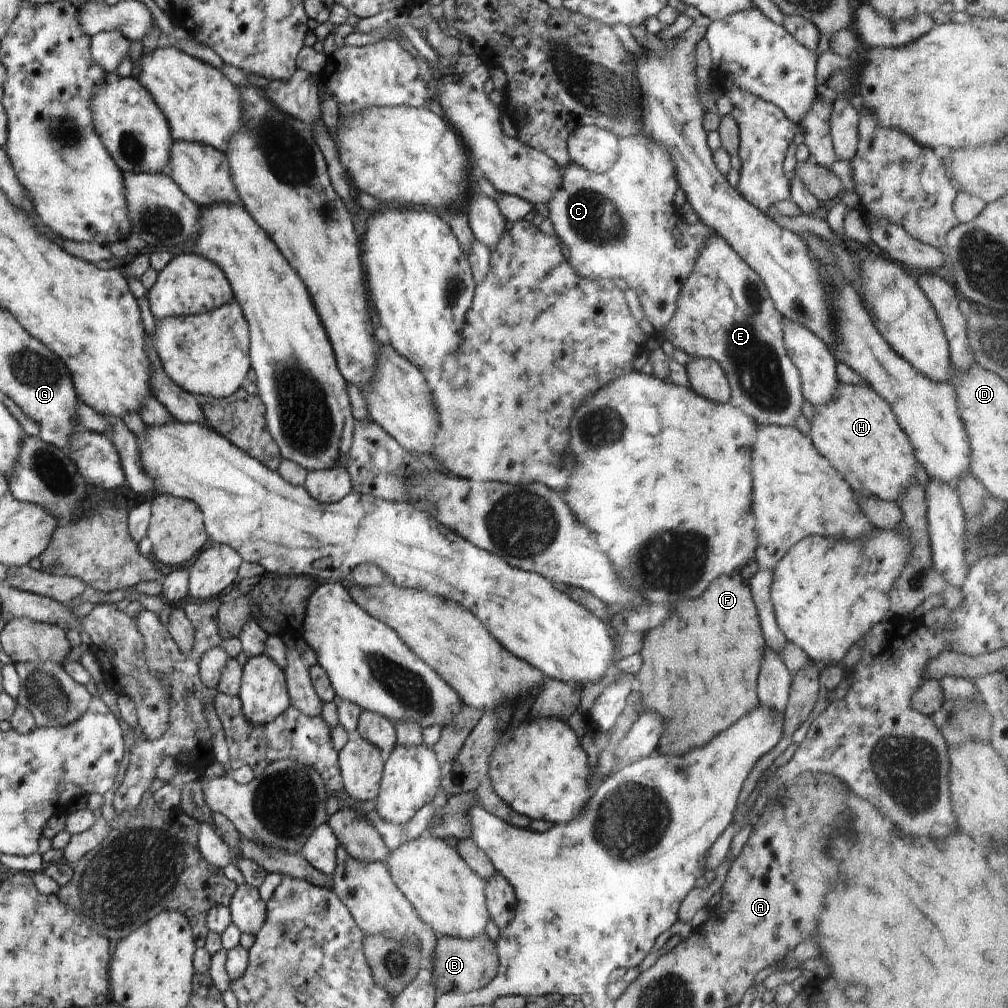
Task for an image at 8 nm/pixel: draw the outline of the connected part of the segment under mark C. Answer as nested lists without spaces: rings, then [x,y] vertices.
[[[638,133],[634,136],[620,137],[618,139],[619,155],[616,162],[608,171],[603,173],[588,172],[584,167],[576,164],[566,166],[561,174],[561,183],[554,191],[553,197],[547,202],[548,217],[550,218],[554,230],[555,236],[564,242],[568,246],[570,251],[570,263],[569,265],[578,273],[581,277],[593,280],[594,278],[615,279],[622,278],[628,284],[628,288],[631,288],[638,295],[642,310],[646,318],[650,321],[650,324],[655,328],[654,335],[660,336],[667,329],[671,316],[677,307],[677,300],[685,280],[688,278],[690,271],[693,271],[695,260],[698,258],[698,253],[701,251],[703,244],[709,236],[714,232],[709,229],[702,221],[698,221],[693,225],[684,222],[684,219],[680,216],[678,209],[674,206],[674,194],[678,190],[679,186],[675,179],[674,167],[671,163],[669,152],[665,146],[662,146],[659,142],[652,140],[650,137],[642,133]]]

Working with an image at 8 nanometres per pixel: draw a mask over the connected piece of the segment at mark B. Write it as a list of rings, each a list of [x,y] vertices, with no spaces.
[[[485,932],[474,939],[463,939],[454,935],[440,936],[435,946],[435,954],[432,957],[421,956],[421,966],[430,970],[435,986],[450,992],[470,992],[485,987],[496,976],[498,965],[499,958],[495,942]]]

